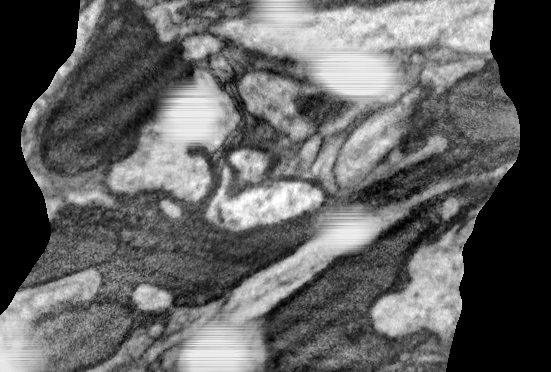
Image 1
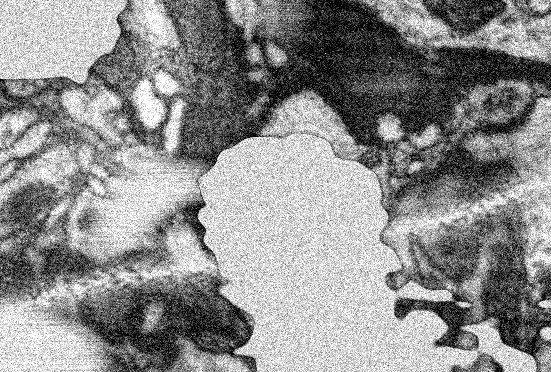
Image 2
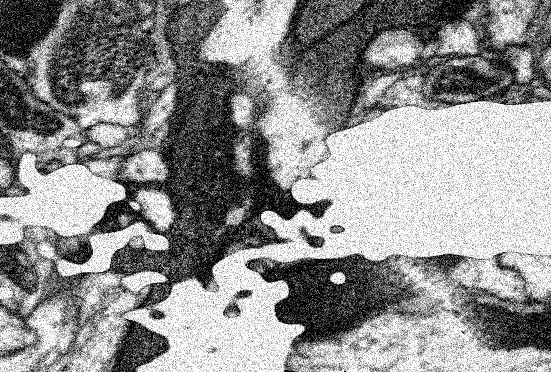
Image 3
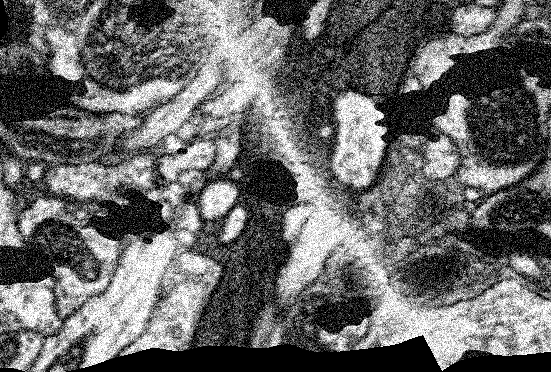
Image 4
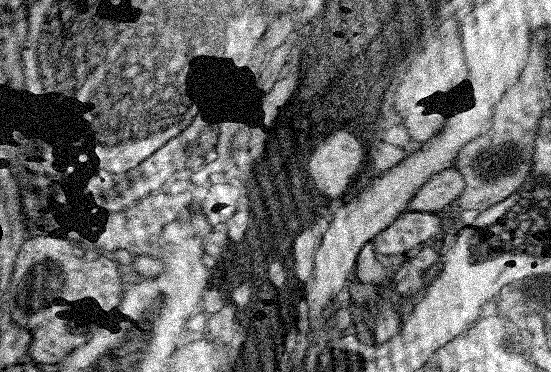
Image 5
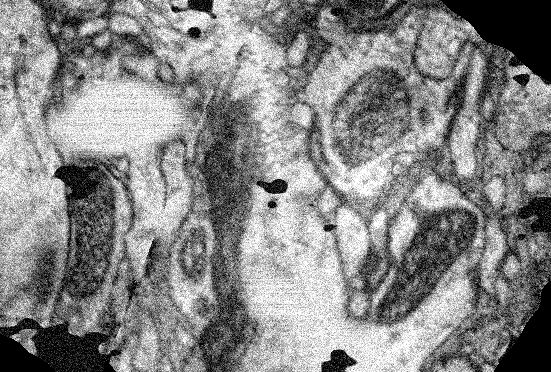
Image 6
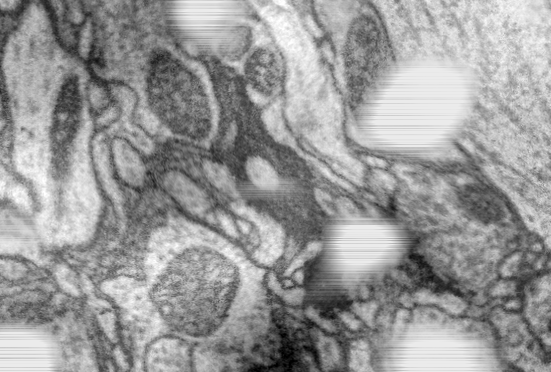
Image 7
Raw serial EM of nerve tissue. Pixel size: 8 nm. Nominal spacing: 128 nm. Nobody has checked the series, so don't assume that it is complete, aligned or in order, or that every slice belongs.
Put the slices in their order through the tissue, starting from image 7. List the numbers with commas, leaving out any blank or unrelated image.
7, 6, 5, 4, 3, 2, 1

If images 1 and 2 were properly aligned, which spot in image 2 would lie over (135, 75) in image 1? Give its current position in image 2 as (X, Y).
(371, 63)

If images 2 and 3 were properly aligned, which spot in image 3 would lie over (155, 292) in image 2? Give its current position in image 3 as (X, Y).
(139, 29)

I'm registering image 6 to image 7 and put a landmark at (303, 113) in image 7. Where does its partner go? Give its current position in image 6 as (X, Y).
(176, 205)

